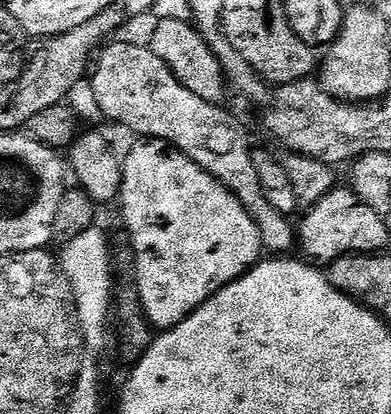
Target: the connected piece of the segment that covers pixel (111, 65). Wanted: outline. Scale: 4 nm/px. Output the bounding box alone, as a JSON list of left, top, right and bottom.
[91,43,295,253]

